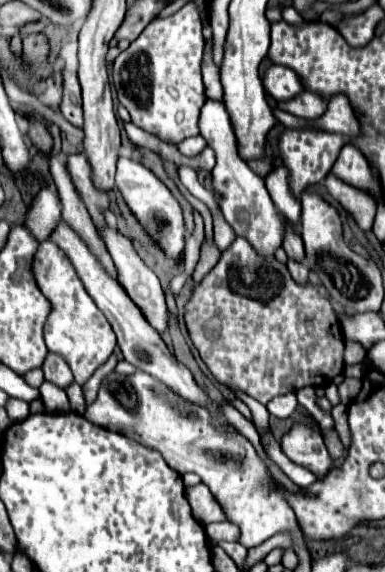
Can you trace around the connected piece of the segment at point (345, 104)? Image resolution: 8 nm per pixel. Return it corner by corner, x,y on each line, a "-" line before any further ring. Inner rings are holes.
335,95
331,101
329,101
329,107
327,111
315,119
313,123
315,127
321,127
325,131
331,131
331,133
343,133
343,135
355,135
359,133
359,123
349,107
349,101
345,101
343,95

